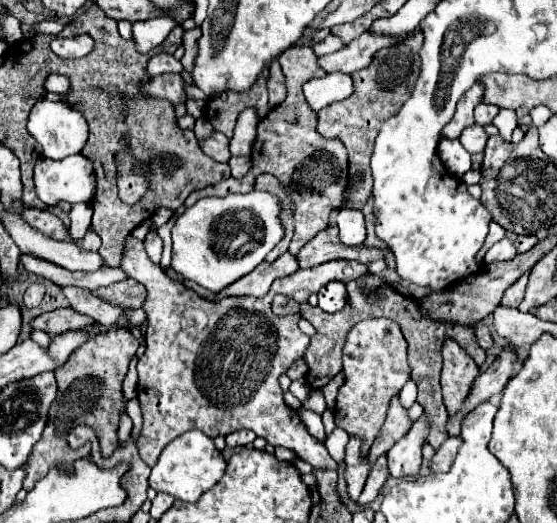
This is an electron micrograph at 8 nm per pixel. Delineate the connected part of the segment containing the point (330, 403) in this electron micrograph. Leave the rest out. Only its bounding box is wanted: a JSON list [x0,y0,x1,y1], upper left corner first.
[321,373,343,409]

